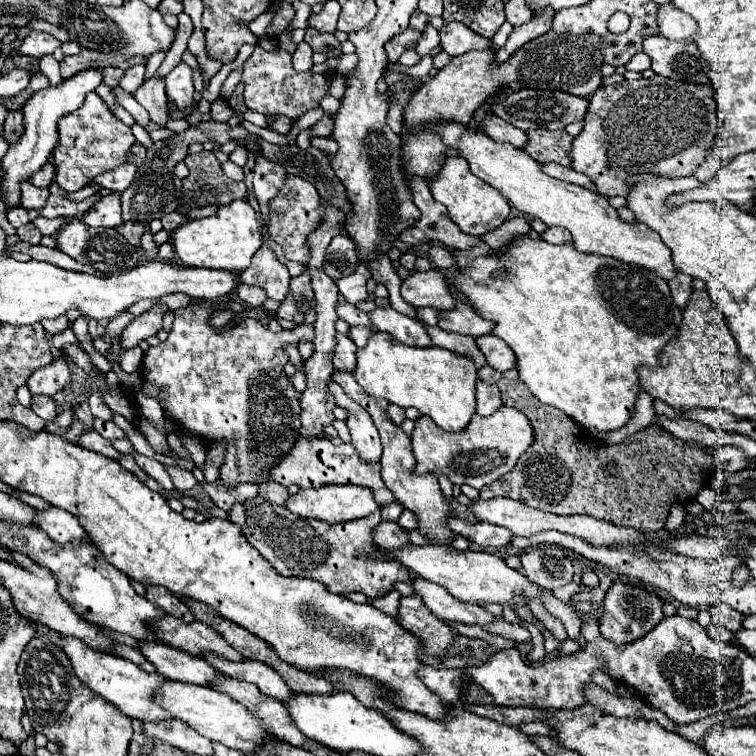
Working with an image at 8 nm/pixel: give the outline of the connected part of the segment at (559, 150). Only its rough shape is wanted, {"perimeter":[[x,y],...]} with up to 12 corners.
{"perimeter":[[528,131],[524,151],[538,163],[570,167],[572,135]]}

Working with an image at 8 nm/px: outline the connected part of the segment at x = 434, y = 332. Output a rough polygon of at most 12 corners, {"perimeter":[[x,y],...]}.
{"perimeter":[[426,327],[432,345],[474,359],[480,369],[486,361],[472,337]]}

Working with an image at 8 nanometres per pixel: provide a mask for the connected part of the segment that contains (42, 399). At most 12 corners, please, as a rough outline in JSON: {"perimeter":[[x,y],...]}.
{"perimeter":[[34,395],[30,409],[44,421],[56,419],[54,399]]}

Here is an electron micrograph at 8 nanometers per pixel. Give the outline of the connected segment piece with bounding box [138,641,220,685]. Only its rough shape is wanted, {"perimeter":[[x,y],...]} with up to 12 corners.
{"perimeter":[[138,641],[166,679],[208,685],[220,673],[176,647]]}

